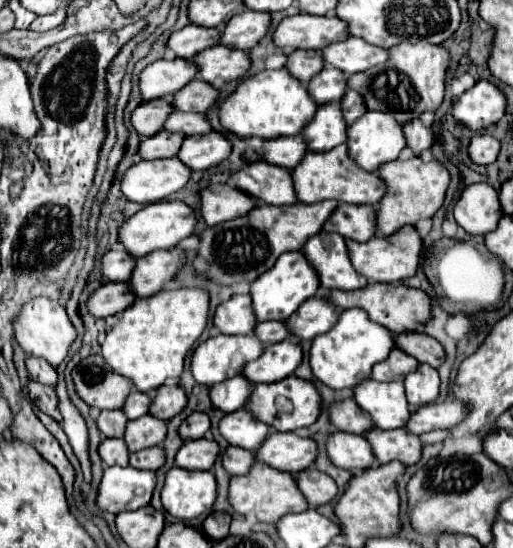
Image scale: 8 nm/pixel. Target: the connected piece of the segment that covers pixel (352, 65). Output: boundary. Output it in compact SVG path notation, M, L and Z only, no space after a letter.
M347 37L321 49L325 65L341 69L345 75L367 71L379 63L387 61L387 51L375 45L369 45L361 37Z

